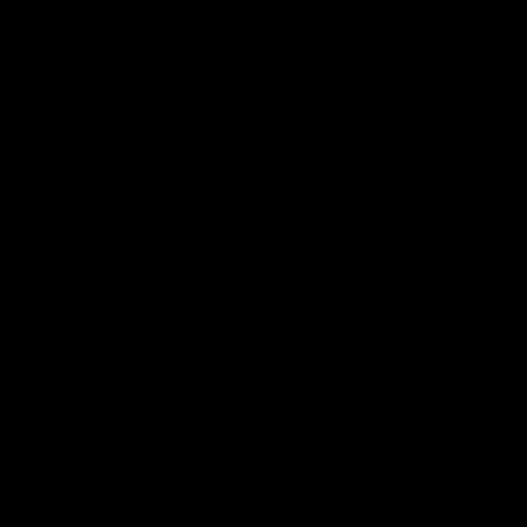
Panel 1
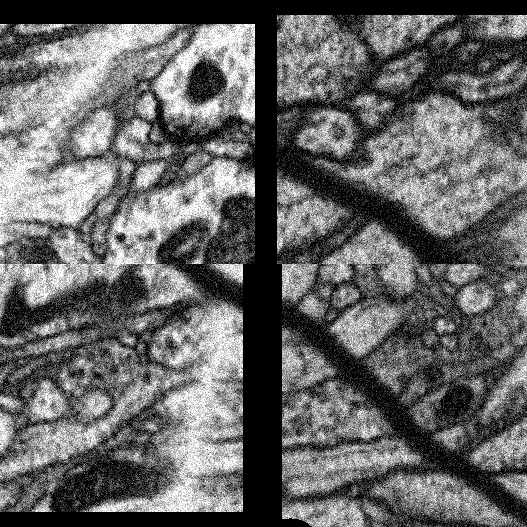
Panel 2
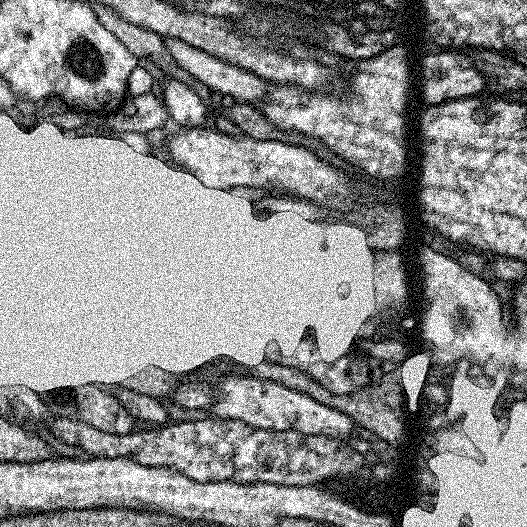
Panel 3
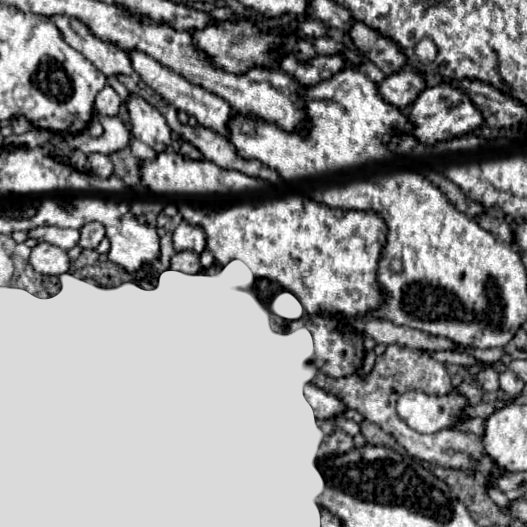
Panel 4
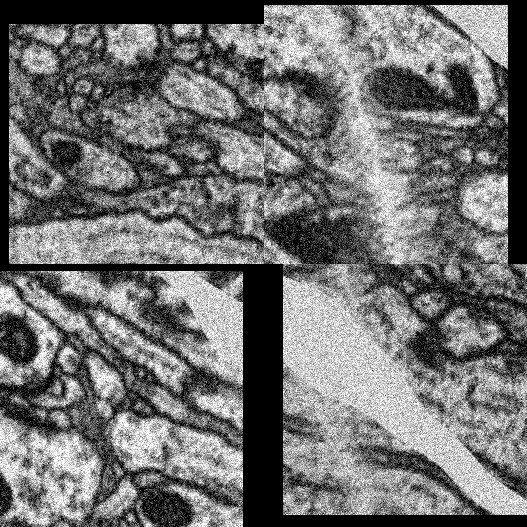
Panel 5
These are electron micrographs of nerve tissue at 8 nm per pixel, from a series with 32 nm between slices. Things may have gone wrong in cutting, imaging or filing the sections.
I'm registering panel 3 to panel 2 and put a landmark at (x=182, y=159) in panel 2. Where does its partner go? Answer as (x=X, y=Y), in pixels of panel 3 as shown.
(x=104, y=131)

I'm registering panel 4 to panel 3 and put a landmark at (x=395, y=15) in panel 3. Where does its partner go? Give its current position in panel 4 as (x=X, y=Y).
(x=344, y=38)

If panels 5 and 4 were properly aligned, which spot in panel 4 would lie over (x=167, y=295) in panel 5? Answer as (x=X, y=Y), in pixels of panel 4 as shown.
(x=202, y=40)

